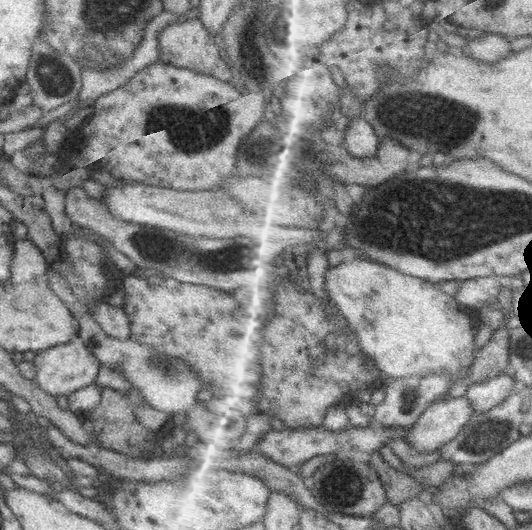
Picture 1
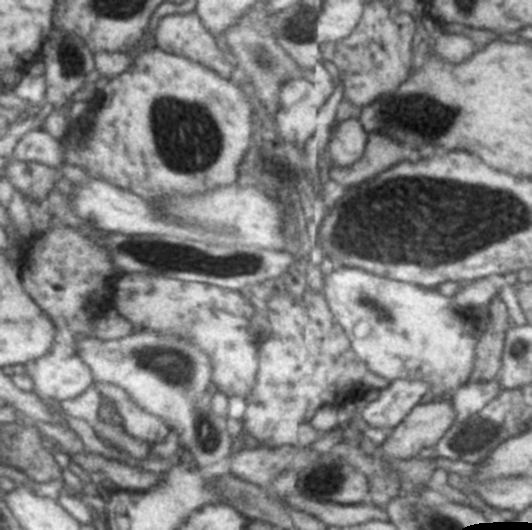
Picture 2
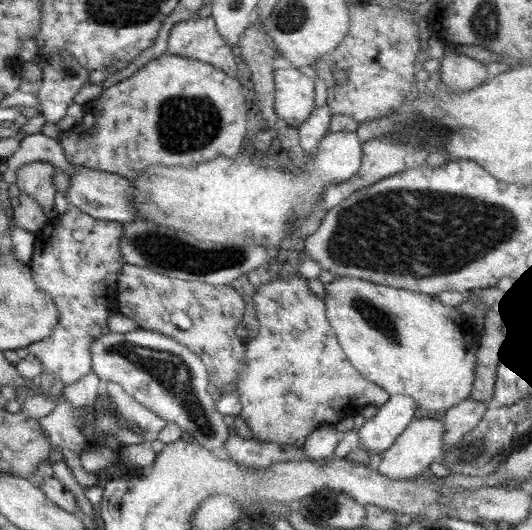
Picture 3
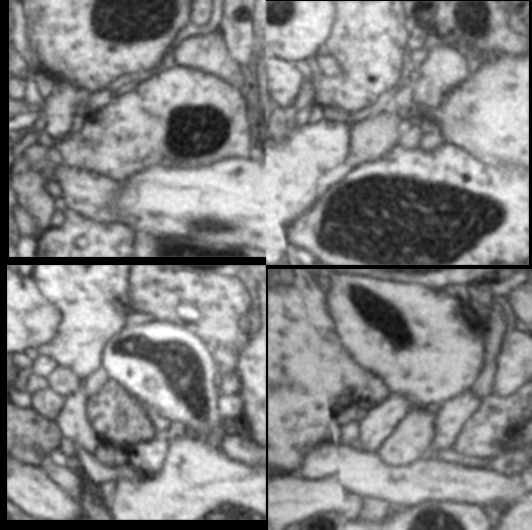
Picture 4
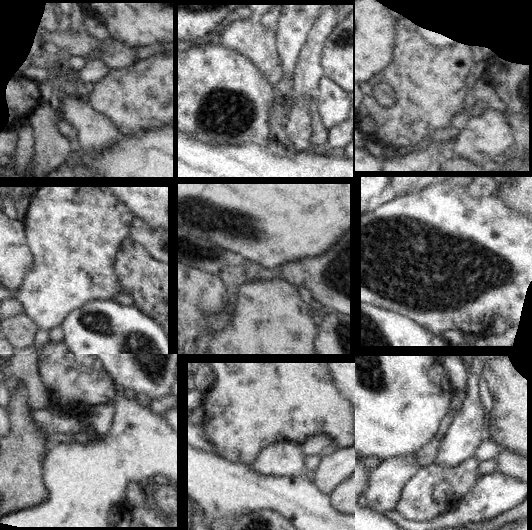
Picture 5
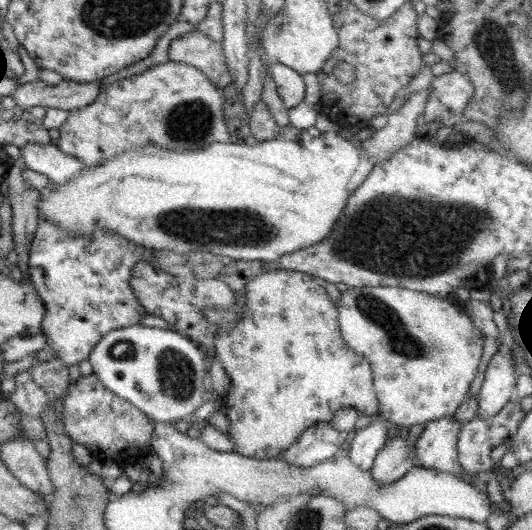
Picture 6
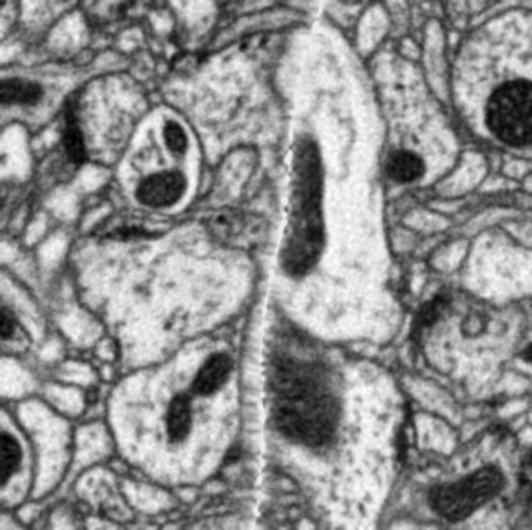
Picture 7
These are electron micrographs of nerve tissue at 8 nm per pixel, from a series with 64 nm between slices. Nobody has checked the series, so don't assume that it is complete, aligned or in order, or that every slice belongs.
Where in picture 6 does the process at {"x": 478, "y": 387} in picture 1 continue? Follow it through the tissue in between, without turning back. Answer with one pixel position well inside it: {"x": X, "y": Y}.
{"x": 437, "y": 450}

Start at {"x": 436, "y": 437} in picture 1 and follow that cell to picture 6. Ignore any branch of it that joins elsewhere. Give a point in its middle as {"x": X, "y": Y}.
{"x": 396, "y": 459}

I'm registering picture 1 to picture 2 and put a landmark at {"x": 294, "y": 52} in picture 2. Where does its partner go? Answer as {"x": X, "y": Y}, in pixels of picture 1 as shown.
{"x": 276, "y": 56}

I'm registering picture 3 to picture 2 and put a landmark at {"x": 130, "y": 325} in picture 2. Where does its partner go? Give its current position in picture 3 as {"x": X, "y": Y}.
{"x": 127, "y": 323}

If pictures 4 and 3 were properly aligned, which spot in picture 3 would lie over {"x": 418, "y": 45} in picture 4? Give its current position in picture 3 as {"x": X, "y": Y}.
{"x": 432, "y": 57}

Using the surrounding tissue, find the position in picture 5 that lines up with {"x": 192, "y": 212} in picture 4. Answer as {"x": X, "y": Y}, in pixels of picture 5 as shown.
{"x": 194, "y": 197}

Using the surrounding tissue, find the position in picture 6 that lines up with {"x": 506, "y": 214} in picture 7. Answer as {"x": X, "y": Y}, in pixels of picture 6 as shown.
{"x": 250, "y": 21}

